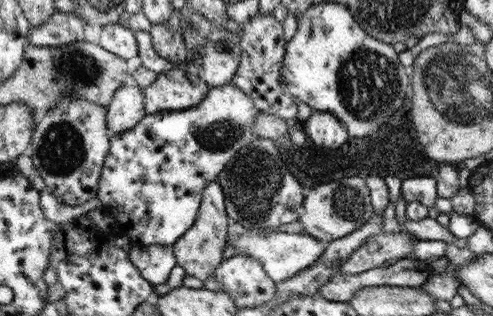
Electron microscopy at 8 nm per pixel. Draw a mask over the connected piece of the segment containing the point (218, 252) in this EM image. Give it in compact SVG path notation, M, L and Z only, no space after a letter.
M211 180L207 186L202 189L201 201L194 222L171 246L174 257L176 258L176 265L183 268L187 276L192 276L192 278L196 278L196 280L200 280L202 283L208 281L214 268L222 263L222 253L225 249L226 227L230 222L225 211L220 185L216 180Z

